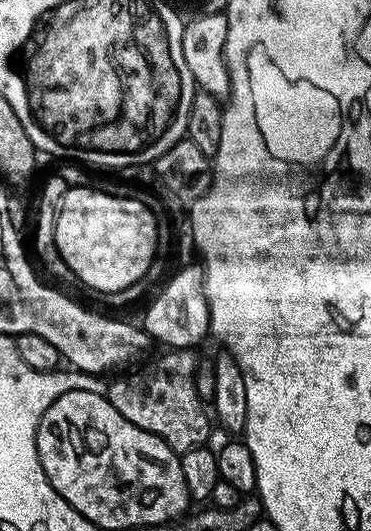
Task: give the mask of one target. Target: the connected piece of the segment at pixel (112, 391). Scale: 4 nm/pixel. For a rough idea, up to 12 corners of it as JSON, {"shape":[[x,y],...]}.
{"shape":[[166,350],[111,379],[132,426],[181,454],[207,443],[199,357]]}

